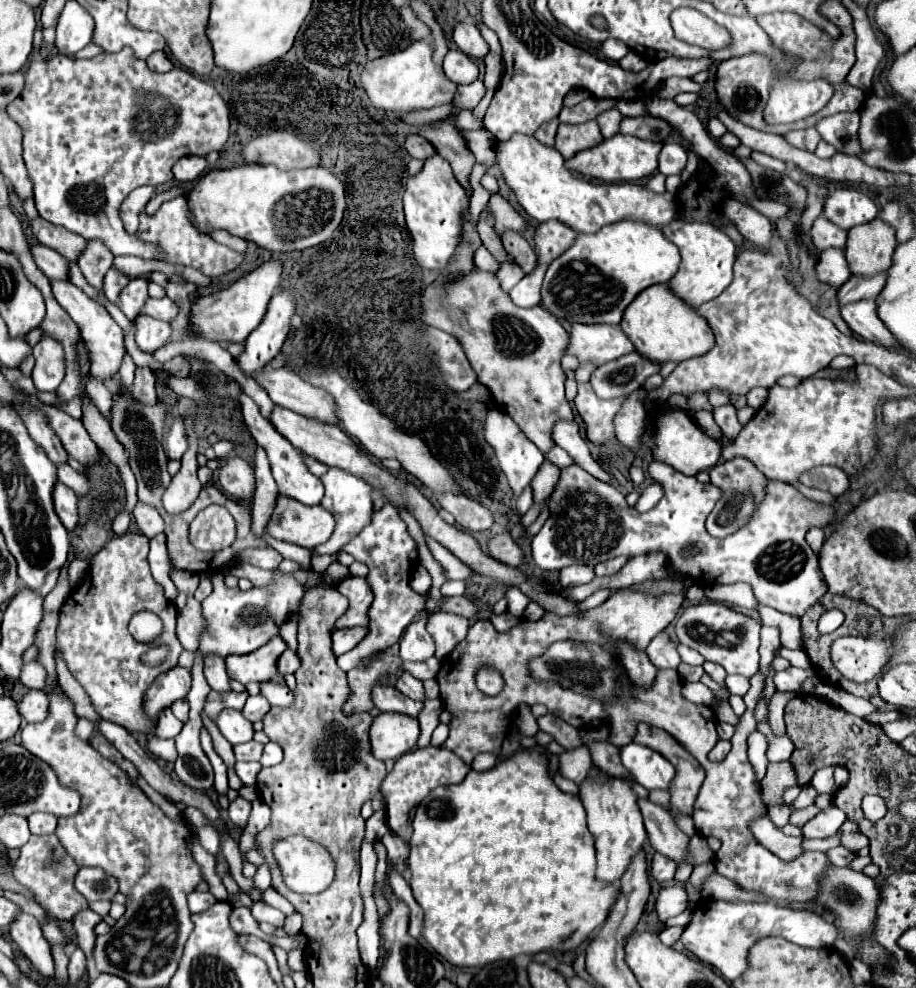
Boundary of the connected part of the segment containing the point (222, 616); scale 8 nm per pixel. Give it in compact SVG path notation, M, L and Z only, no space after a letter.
M275 570L273 574L275 584L269 588L251 588L249 592L227 588L223 574L211 576L213 592L201 602L201 612L207 622L207 628L199 638L201 654L217 654L223 658L229 654L249 654L267 644L279 632L281 622L285 622L291 612L299 610L299 600L305 594L303 586L291 574L285 574L281 570Z

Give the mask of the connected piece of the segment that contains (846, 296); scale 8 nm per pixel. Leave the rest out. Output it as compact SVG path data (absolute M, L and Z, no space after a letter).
M877 274L871 278L859 278L859 276L851 276L851 280L847 280L839 290L837 290L837 300L839 306L845 306L849 302L857 302L857 300L871 300L877 298L879 292L885 286L885 278L887 274Z

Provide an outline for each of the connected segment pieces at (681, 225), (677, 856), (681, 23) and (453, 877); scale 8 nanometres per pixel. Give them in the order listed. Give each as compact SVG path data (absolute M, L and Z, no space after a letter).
M673 220L661 226L665 238L679 248L681 264L673 280L669 280L669 288L675 296L679 296L691 308L699 308L701 304L717 298L733 280L733 262L737 258L737 248L731 238L713 224L701 222L681 222Z
M639 800L639 808L643 812L649 844L657 852L671 858L673 862L685 864L687 862L689 836L677 828L671 814L665 808L653 804L651 800Z
M677 8L671 14L671 26L679 40L707 50L721 50L729 46L731 40L725 28L717 26L717 22L709 20L703 12L695 12L695 8Z
M541 748L531 750L519 750L509 758L503 758L497 766L493 766L487 772L475 772L471 770L461 784L455 786L439 786L435 788L419 806L413 818L413 836L411 836L411 854L409 854L409 870L413 874L411 878L411 890L415 900L425 912L425 926L423 926L423 938L439 952L447 962L463 968L475 968L485 966L495 960L509 960L521 954L537 954L543 950L573 950L581 942L587 940L587 936L599 928L609 908L613 906L613 900L617 900L617 886L615 884L601 884L597 880L595 872L595 840L593 834L587 830L585 820L585 808L575 794L561 792L551 774L549 774L549 758Z

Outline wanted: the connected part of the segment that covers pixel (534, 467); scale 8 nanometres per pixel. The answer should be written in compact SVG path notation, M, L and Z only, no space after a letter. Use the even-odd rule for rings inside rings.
M489 410L487 414L487 420L485 420L485 440L493 446L497 458L499 458L499 464L501 464L501 470L505 472L507 480L509 480L509 486L513 488L515 496L519 496L523 492L525 486L531 484L535 472L539 470L539 466L543 464L543 454L541 450L521 432L521 428L517 428L517 424L501 410Z

